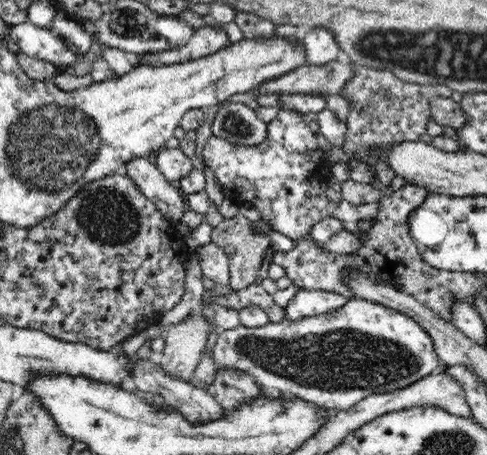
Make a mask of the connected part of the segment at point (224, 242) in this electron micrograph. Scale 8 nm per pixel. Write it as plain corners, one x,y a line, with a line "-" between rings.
241,213
223,221
211,231
211,242
217,244
229,258
229,284
234,291
246,288
256,282
265,252
270,248
269,236
273,228
267,220
252,222

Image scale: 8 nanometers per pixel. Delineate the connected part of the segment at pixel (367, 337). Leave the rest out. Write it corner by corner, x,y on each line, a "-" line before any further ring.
348,298
344,306
324,314
319,314
318,316
310,316
300,320
286,319
276,323
268,322
258,328
248,328
241,324
240,326
236,326
236,328
232,328
232,330
220,330
217,333
216,344
214,348
212,348
212,357
214,357
213,361
216,369
232,368
239,370
239,372
246,372
255,379
255,382
262,388
263,392
278,392
292,394
292,396
300,396
303,400
314,402
314,404
318,404
320,408
324,408
330,413
346,411
372,394
386,394
398,390
399,388
410,386
410,384
422,380
424,376
435,373
441,364
430,335
425,330
422,330
415,320
412,320
409,316
397,310
392,310
387,306
360,298

